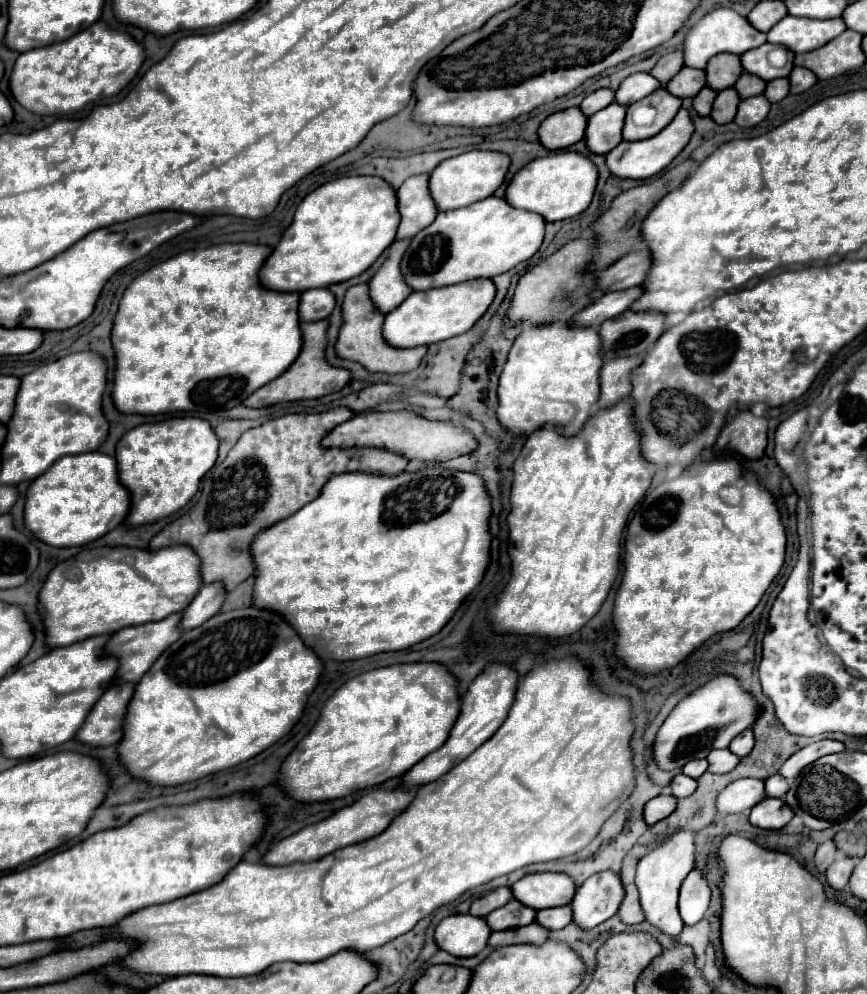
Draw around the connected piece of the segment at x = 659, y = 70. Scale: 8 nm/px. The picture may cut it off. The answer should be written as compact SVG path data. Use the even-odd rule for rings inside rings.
M672 51L668 55L662 55L660 61L656 63L656 67L650 71L662 85L666 85L680 69L684 67L684 59L682 59L682 51Z

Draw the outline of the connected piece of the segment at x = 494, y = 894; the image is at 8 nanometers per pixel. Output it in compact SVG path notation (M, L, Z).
M498 887L494 891L490 891L488 895L476 899L470 907L470 913L472 915L480 915L480 917L486 917L490 911L506 905L508 901L512 899L512 889L510 887Z

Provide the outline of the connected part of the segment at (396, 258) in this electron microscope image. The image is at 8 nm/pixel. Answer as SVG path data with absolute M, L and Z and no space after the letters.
M412 239L394 241L388 251L386 261L382 263L378 273L368 283L370 297L374 299L376 307L382 313L394 311L412 293L410 287L406 287L406 283L402 279L402 269L400 269L402 255L406 253L406 247L410 247L410 243L412 243Z

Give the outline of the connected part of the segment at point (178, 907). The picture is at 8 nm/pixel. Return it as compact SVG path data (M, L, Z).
M564 657L564 659L550 659L550 661L544 661L544 663L536 665L532 671L528 671L526 677L522 679L522 683L520 683L520 687L518 687L518 693L516 693L516 699L514 699L514 705L512 705L512 709L510 709L506 721L502 723L502 727L500 727L500 729L498 729L498 731L496 731L486 743L482 743L482 745L480 745L470 757L466 757L466 759L460 761L452 771L448 771L446 775L442 775L436 783L432 781L432 783L424 785L424 787L418 791L414 803L410 803L410 807L408 807L402 815L398 815L398 819L394 819L394 821L390 823L390 827L388 827L382 835L376 835L374 839L368 839L366 843L358 843L358 847L350 845L350 847L344 847L342 851L334 851L334 853L330 853L328 857L322 857L322 859L318 859L318 861L314 861L314 863L292 863L292 865L286 865L286 867L270 867L270 865L264 865L264 863L248 863L248 861L240 861L240 863L238 863L238 865L236 865L236 867L224 877L224 881L220 881L220 883L214 885L214 887L208 887L206 891L198 891L198 893L194 893L194 895L188 895L188 897L176 899L176 901L170 901L170 903L162 903L162 905L146 907L144 911L136 911L134 915L130 915L130 917L126 917L126 919L122 919L122 921L118 923L120 937L124 937L124 939L138 939L138 943L140 943L140 947L134 949L130 955L126 955L126 957L122 959L122 963L128 965L128 967L134 969L134 971L158 973L158 975L204 973L204 975L216 975L216 977L246 977L246 975L256 975L256 973L264 971L266 967L270 967L272 963L278 963L278 961L314 963L314 961L322 961L322 959L326 959L326 957L330 957L330 955L334 955L334 953L338 953L338 951L342 951L342 949L356 949L356 951L360 951L360 953L368 953L368 951L372 951L372 949L376 949L376 947L380 947L380 945L392 941L394 937L408 933L408 931L410 931L420 919L428 917L428 915L430 915L434 909L438 909L440 905L458 899L458 897L460 897L462 893L466 893L468 889L474 889L474 887L478 887L478 885L484 885L484 883L488 883L488 881L492 881L492 879L496 879L496 877L500 877L500 875L512 873L512 871L516 871L516 869L520 869L520 867L526 867L526 865L530 865L530 863L552 861L552 859L560 859L560 857L574 855L574 853L578 853L580 849L584 849L590 841L594 841L594 837L600 833L602 825L604 825L604 823L610 819L610 815L614 815L614 811L616 811L616 809L618 809L618 807L620 807L620 805L632 795L632 791L634 791L634 787L636 787L636 767L634 767L634 753L632 753L632 737L634 737L634 731L636 731L636 727L634 727L634 719L632 719L632 703L630 703L630 699L628 699L628 697L622 697L622 695L606 695L606 693L594 683L594 679L592 679L592 669L586 667L586 663L584 663L582 659L578 659L578 657Z

